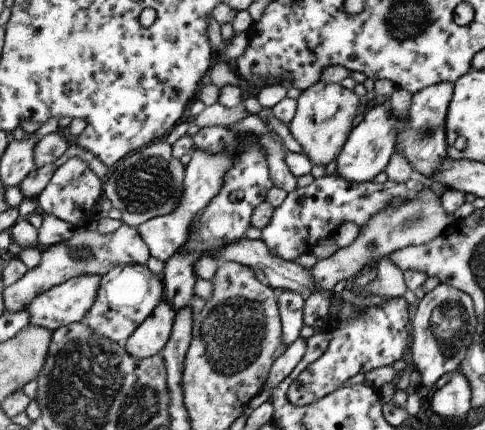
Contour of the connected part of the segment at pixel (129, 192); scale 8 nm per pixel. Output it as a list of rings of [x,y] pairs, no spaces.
[[[156,141],[116,164],[110,180],[105,181],[104,195],[120,210],[123,222],[138,229],[141,224],[160,215],[172,214],[178,208],[184,194],[185,169],[174,156],[173,145]]]

